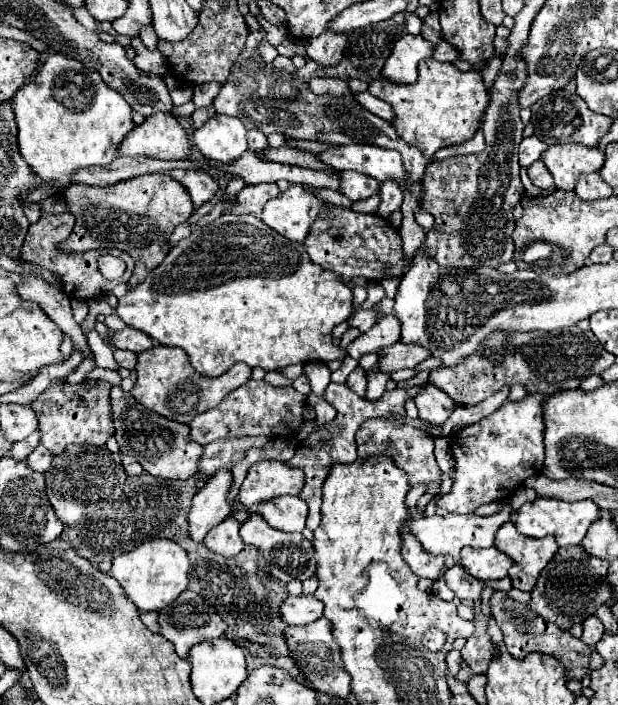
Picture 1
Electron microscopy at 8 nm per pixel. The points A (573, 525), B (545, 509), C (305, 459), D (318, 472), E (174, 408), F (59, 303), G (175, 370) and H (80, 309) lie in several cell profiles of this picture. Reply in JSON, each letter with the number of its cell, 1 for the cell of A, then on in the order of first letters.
{"A":1,"B":1,"C":2,"D":2,"E":3,"F":4,"G":3,"H":5}

